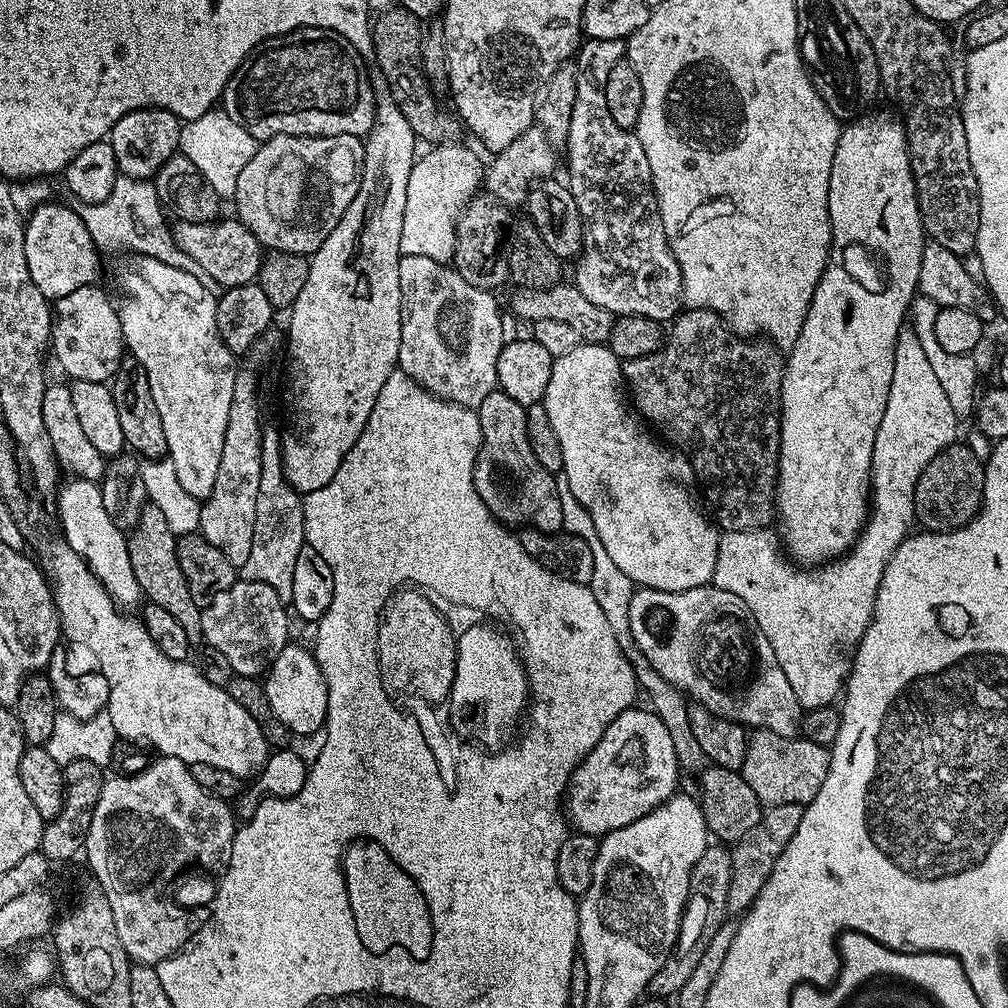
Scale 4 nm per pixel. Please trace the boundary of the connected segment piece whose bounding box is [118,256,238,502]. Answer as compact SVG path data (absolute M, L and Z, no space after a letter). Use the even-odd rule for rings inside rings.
M136 256L134 262L137 264L136 272L128 268L120 276L125 300L119 302L118 311L124 346L130 356L145 368L150 380L151 393L166 434L167 459L172 460L183 489L202 502L218 479L218 462L222 458L222 442L226 442L226 422L234 398L238 360L218 334L217 297L214 292L212 296L213 289L195 271L178 270L178 266L166 266L166 262L158 262L158 258L149 256Z

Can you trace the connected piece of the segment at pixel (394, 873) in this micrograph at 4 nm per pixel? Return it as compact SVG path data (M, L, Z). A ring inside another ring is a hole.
M351 840L344 849L342 857L346 894L350 898L350 910L354 910L354 926L358 926L358 938L371 952L388 952L392 948L401 948L409 952L411 959L424 962L432 955L432 919L426 906L426 898L420 892L414 878L407 876L386 854L386 850L373 840Z

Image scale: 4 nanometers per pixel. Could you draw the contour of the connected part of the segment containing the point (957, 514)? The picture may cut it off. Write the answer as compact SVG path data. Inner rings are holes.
M960 443L944 447L915 484L915 514L925 531L949 532L961 528L977 515L983 504L985 463L970 447Z

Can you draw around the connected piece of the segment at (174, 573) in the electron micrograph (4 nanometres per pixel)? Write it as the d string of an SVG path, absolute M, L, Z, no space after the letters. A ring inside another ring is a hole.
M145 506L142 518L127 533L128 549L130 550L130 570L134 570L134 578L138 578L138 586L146 597L147 603L162 606L186 630L189 645L201 643L202 622L201 609L190 598L190 586L186 586L186 578L182 574L182 566L178 566L176 553L177 535L172 533L166 524L162 512L153 506Z

